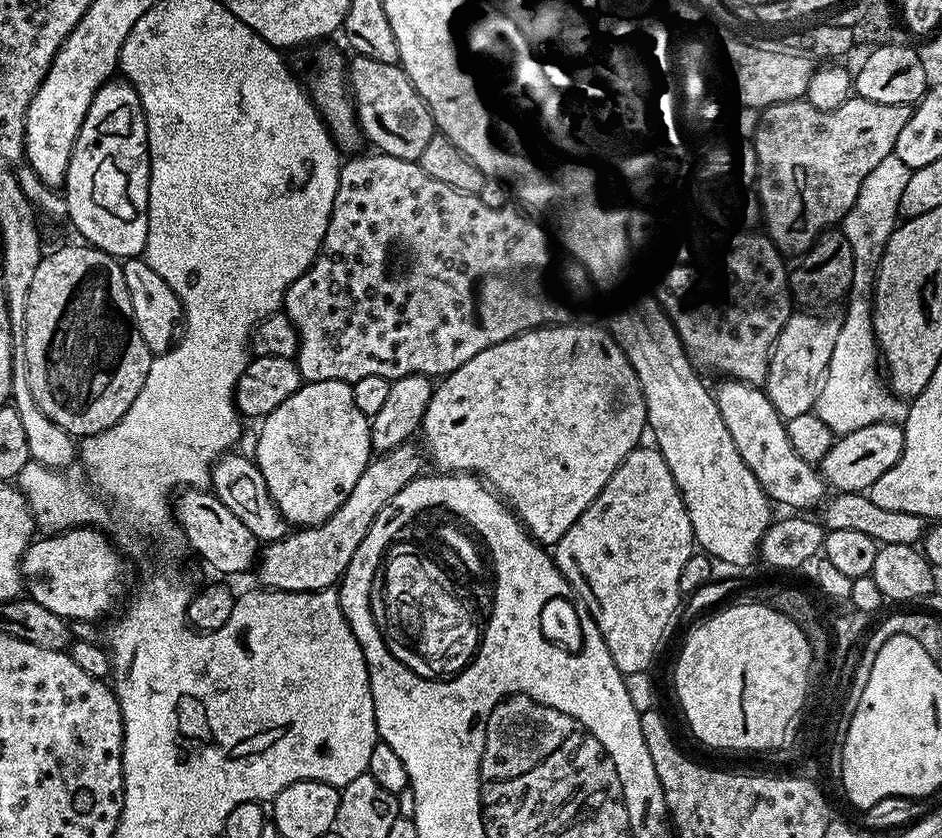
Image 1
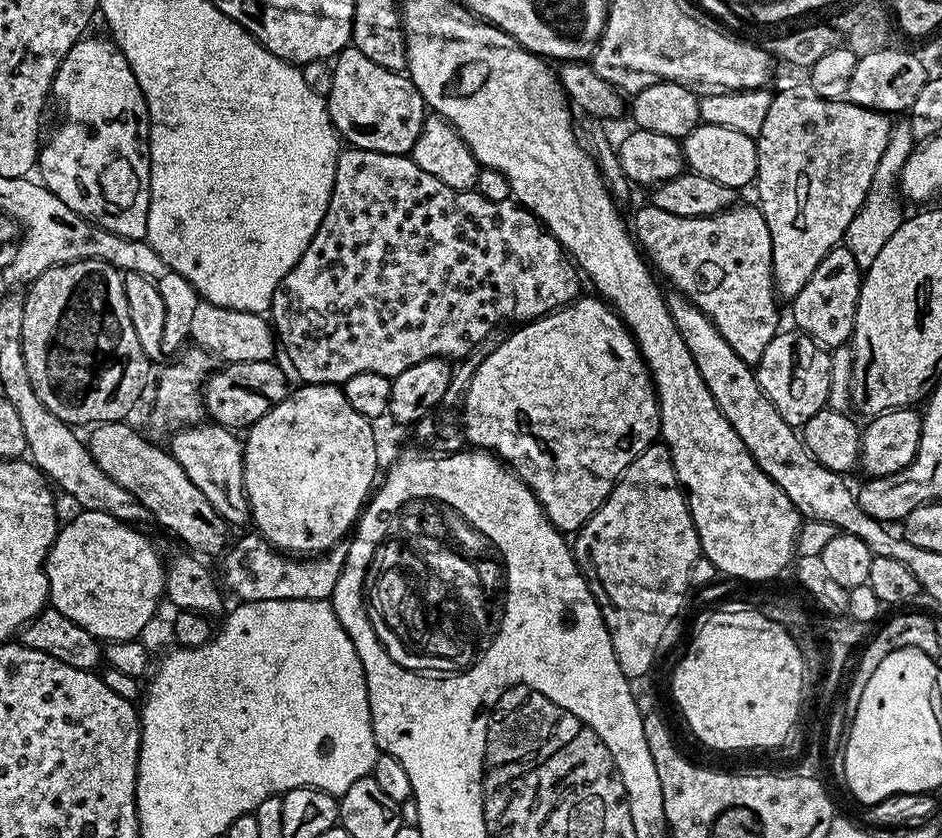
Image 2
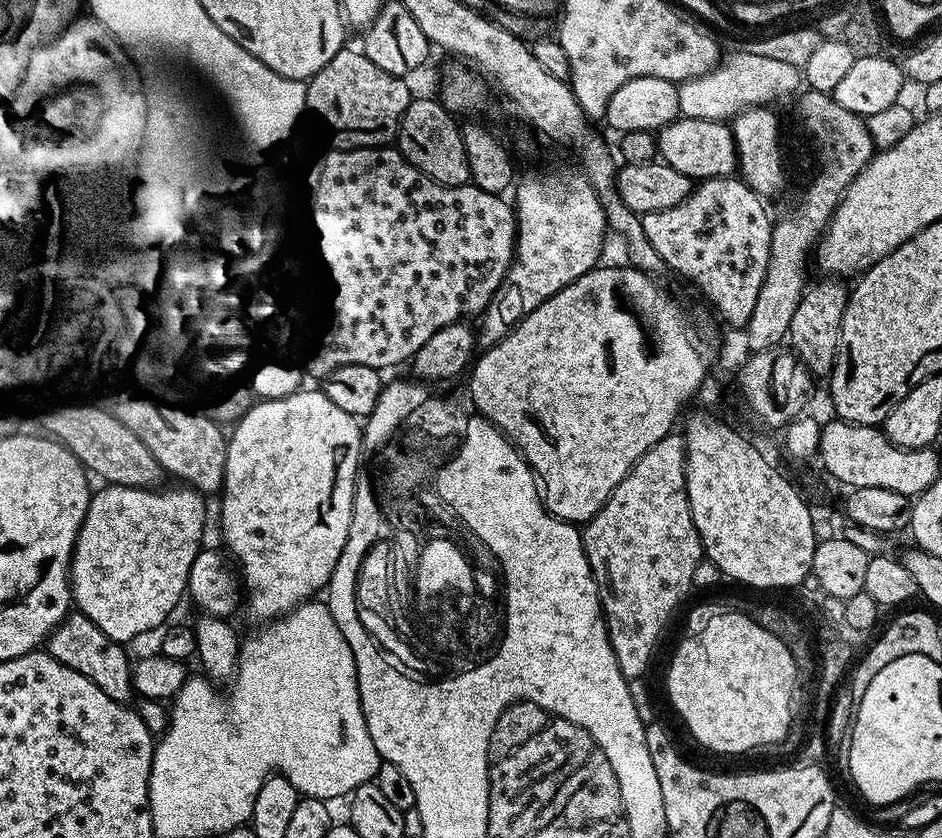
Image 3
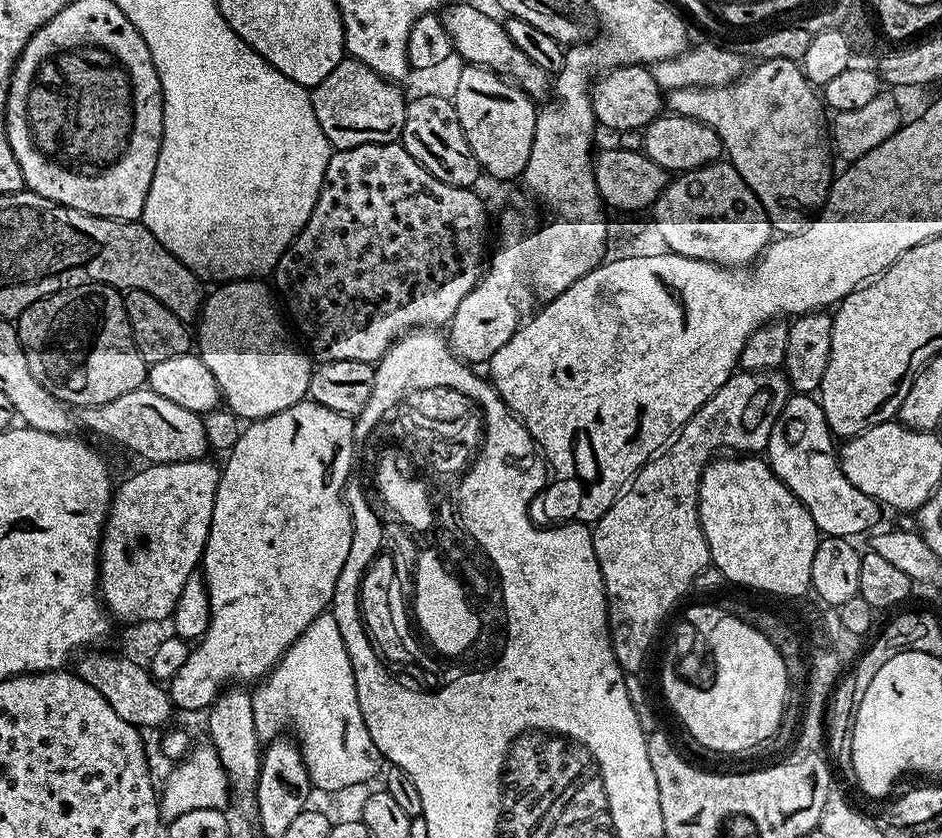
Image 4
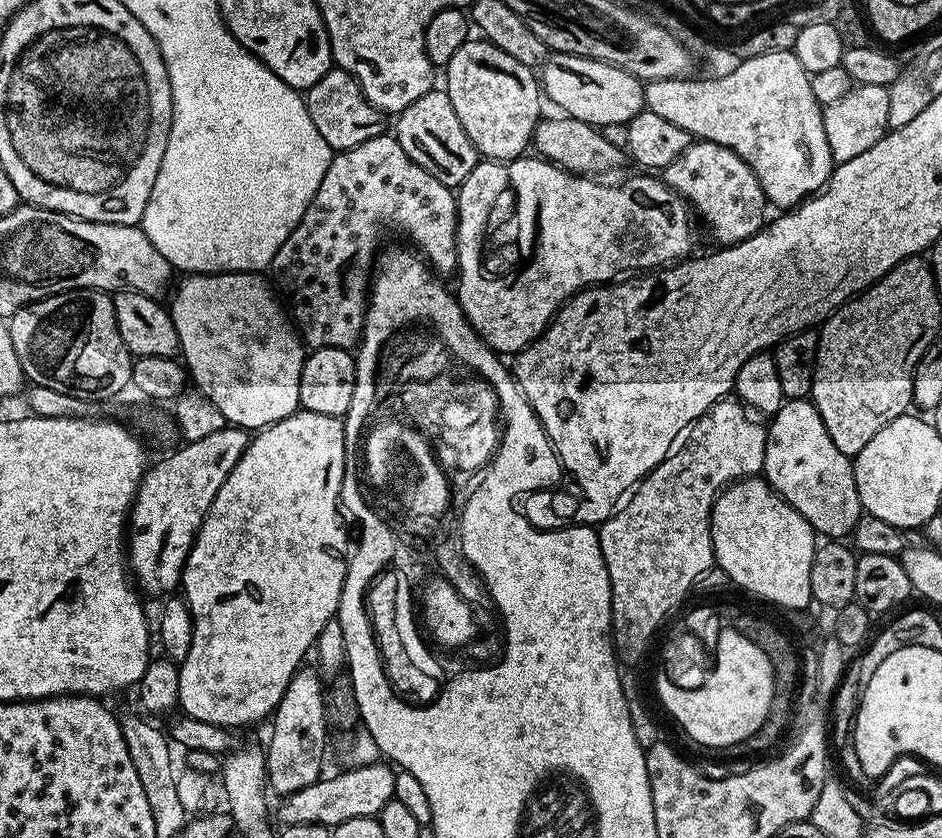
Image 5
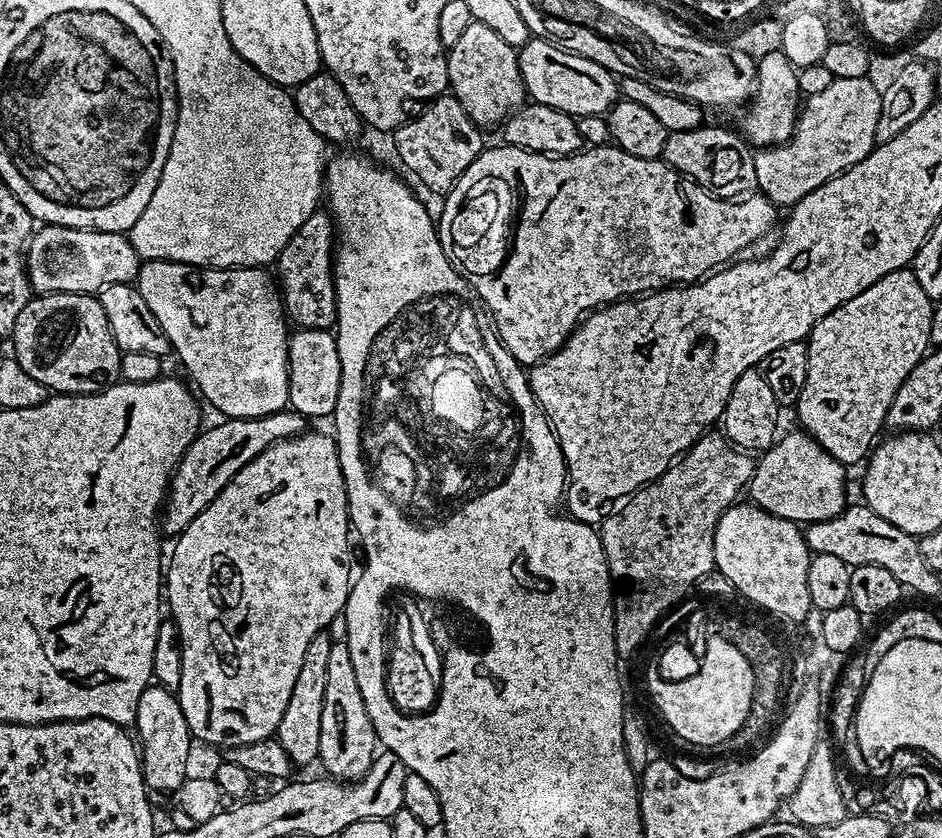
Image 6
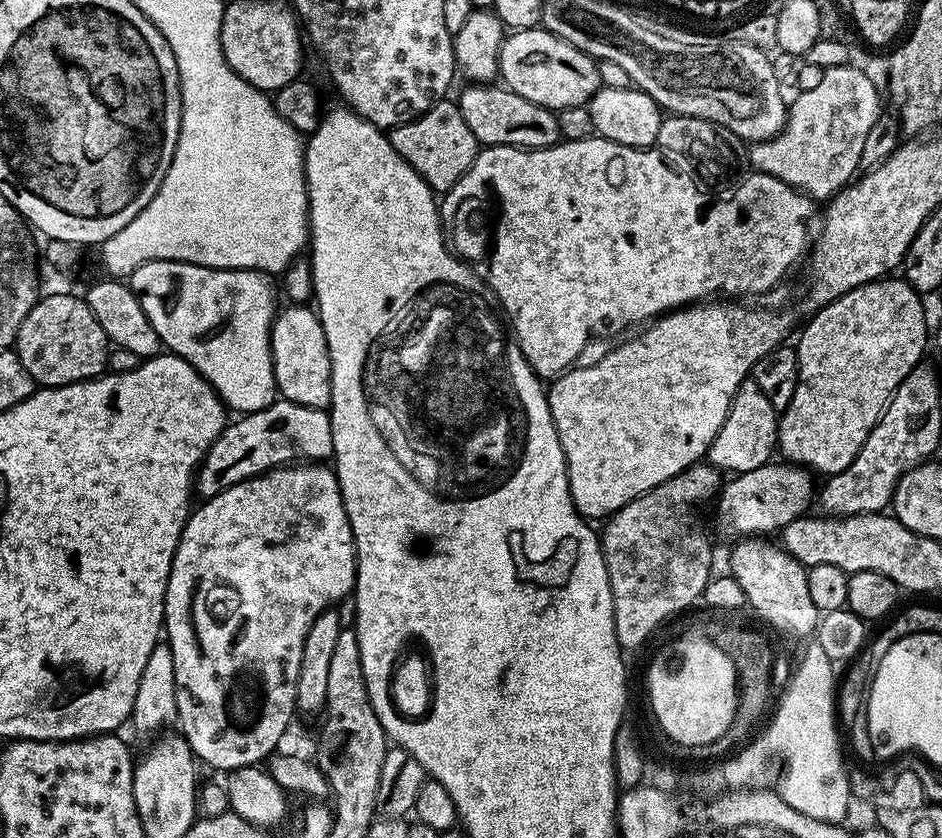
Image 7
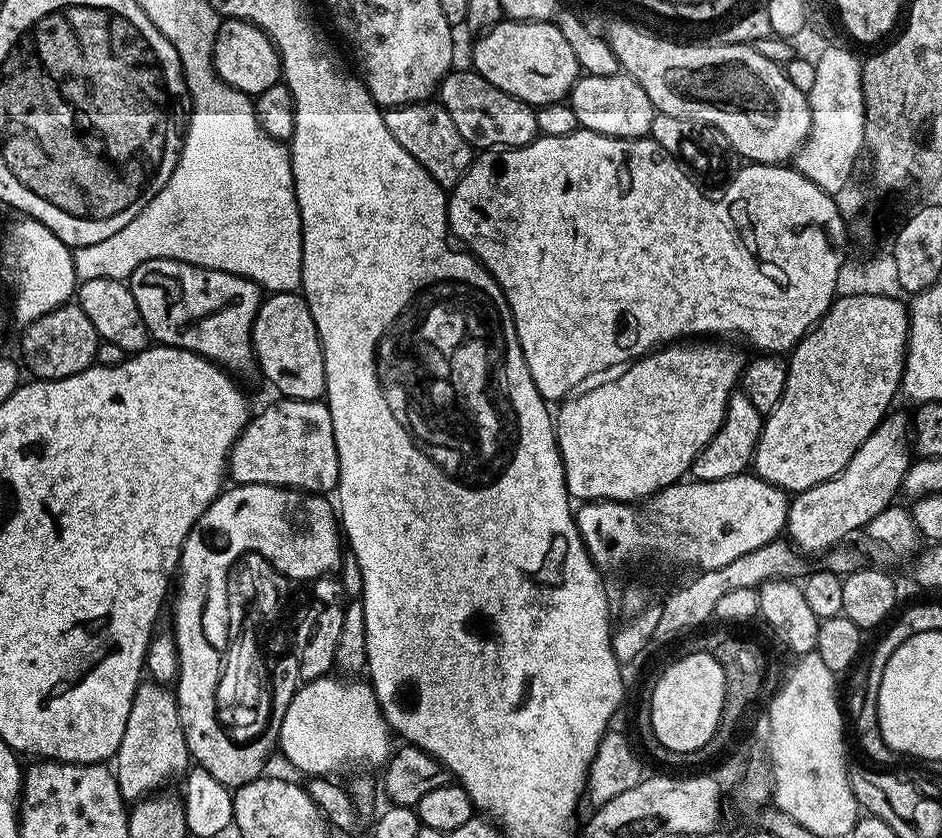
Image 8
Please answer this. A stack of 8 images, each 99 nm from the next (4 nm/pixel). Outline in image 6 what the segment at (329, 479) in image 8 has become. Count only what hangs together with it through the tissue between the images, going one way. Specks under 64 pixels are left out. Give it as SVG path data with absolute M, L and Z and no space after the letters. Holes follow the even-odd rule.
M291 410L272 413L262 418L224 418L219 422L221 424L216 424L213 428L205 427L201 431L172 473L162 509L162 528L165 533L183 532L194 518L198 518L198 514L202 514L202 510L206 510L206 506L210 506L210 502L214 502L214 498L232 481L234 474L242 470L242 466L258 458L258 454L262 454L270 445L299 436L306 428L305 417Z

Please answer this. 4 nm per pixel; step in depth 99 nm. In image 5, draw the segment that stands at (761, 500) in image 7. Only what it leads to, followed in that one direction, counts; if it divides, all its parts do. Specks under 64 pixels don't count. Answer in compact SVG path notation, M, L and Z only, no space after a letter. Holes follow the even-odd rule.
M785 399L767 429L763 479L787 504L794 506L821 537L844 538L847 532L849 535L862 515L852 460L834 446L811 399Z

